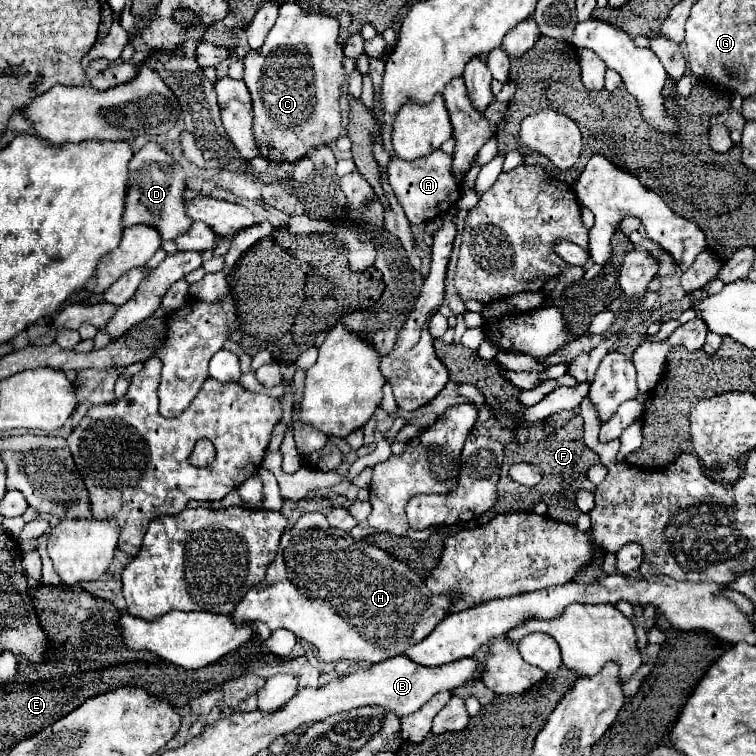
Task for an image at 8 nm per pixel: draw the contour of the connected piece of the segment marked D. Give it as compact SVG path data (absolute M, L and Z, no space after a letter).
M145 144L139 152L135 152L129 170L131 170L131 184L127 190L123 224L155 226L161 232L163 240L175 240L177 236L187 232L193 220L187 216L187 200L183 196L187 186L185 186L185 172L181 164L169 152L161 148L149 148L149 144Z

